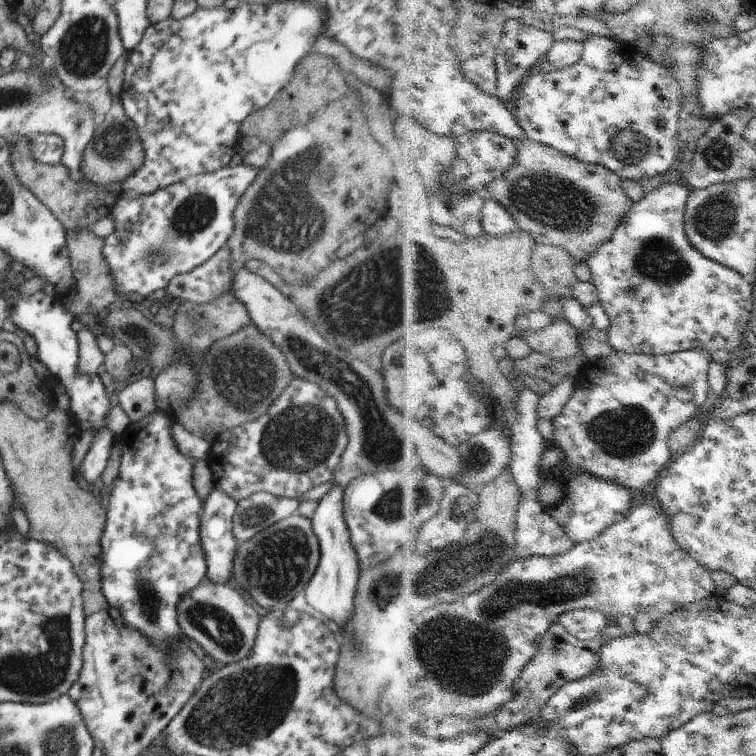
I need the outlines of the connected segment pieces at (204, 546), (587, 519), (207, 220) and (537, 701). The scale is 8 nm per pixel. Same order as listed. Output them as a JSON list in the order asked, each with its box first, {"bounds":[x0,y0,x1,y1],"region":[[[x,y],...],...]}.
[{"bounds":[199,488,239,584],"region":[[[215,488],[204,500],[200,517],[199,533],[201,549],[205,554],[207,576],[214,584],[226,584],[233,575],[233,566],[239,544],[233,533],[233,516],[237,511],[237,502],[224,491]]]},{"bounds":[561,473,635,545],"region":[[[584,473],[581,477],[569,483],[562,481],[561,485],[565,492],[564,499],[572,501],[574,505],[574,515],[565,529],[576,545],[600,536],[609,526],[612,526],[618,520],[622,520],[624,510],[633,510],[630,508],[635,507],[632,499],[634,496],[632,496],[629,488],[593,477],[588,473]]]},{"bounds":[102,163,259,295],"region":[[[241,163],[235,167],[217,170],[213,173],[199,174],[165,189],[157,190],[145,197],[130,199],[122,196],[116,200],[110,214],[115,218],[115,230],[102,240],[103,256],[110,265],[115,289],[120,295],[149,294],[166,289],[176,275],[191,274],[198,270],[211,256],[224,246],[234,230],[234,211],[242,195],[250,188],[256,178],[259,167]]]},{"bounds":[431,616,638,741],"region":[[[629,616],[622,618],[622,624],[610,624],[598,638],[587,641],[583,641],[581,638],[573,635],[562,623],[554,623],[549,633],[546,634],[545,639],[541,642],[542,646],[518,679],[515,687],[517,696],[500,713],[494,717],[480,720],[463,720],[448,717],[432,727],[431,730],[437,737],[437,740],[442,741],[457,739],[463,734],[474,734],[480,731],[490,731],[489,736],[496,738],[499,734],[505,734],[507,731],[527,725],[543,713],[546,705],[554,698],[557,692],[560,692],[563,686],[587,677],[601,667],[601,658],[598,651],[606,642],[622,635],[633,635],[634,633],[638,632],[636,631],[636,626],[634,626],[634,619]]]}]

